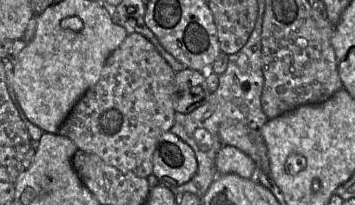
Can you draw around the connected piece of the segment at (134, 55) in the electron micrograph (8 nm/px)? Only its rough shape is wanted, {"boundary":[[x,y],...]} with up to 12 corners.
{"boundary":[[128,34],[57,133],[147,178],[175,74]]}

